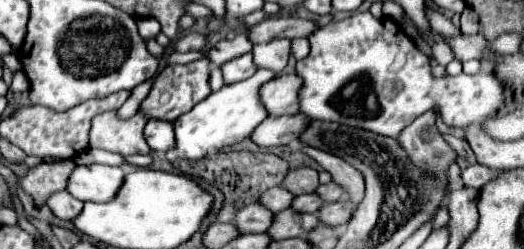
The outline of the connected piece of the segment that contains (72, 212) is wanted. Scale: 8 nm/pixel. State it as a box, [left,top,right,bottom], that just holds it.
[46,190,82,220]

